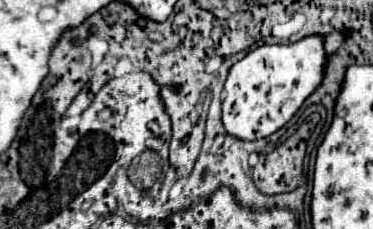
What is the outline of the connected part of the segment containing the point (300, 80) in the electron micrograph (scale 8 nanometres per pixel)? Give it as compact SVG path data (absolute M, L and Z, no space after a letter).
M310 34L294 44L260 46L238 60L224 84L224 126L242 140L258 140L274 134L290 118L290 104L302 104L324 80L328 52L322 34Z

